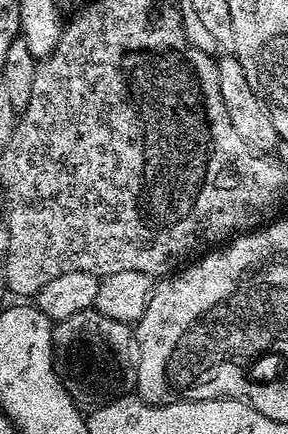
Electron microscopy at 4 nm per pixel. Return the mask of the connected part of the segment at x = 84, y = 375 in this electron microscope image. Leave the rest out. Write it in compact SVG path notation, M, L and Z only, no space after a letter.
M96 308L75 312L75 316L67 316L67 320L54 325L53 360L67 392L82 408L105 406L134 393L139 364L134 327L127 322L111 320Z

